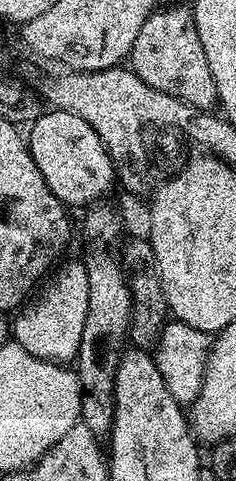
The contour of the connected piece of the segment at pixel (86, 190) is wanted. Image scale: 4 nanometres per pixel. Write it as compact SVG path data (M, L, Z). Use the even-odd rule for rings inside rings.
M50 108L29 123L28 130L30 155L36 168L40 168L40 176L44 176L44 184L67 207L89 207L105 199L102 197L116 186L114 162L104 148L102 137L80 116Z

